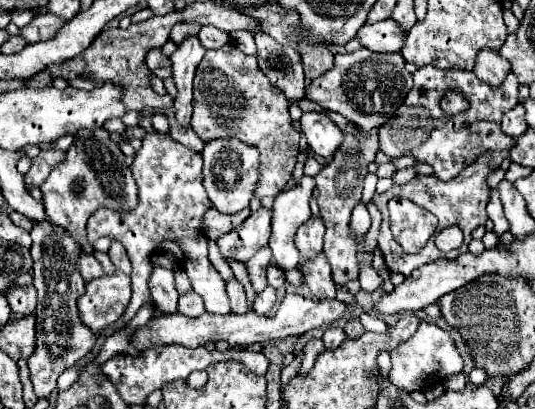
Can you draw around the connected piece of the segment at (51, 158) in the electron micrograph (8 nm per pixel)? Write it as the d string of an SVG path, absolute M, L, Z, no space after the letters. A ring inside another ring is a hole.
M41 151L41 153L31 161L31 169L29 169L29 173L25 175L25 183L39 187L39 185L47 179L49 171L53 169L53 165L57 165L63 157L65 157L63 151Z

